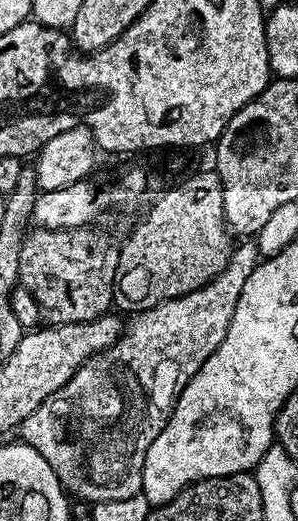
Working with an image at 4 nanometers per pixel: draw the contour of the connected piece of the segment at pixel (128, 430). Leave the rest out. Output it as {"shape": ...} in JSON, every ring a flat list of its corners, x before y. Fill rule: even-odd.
{"shape":[[244,241,241,243,244,244,241,247,239,244,233,250,232,260,226,265,226,269,222,269,222,273,218,277,214,277,212,283,207,283,206,286,194,293,186,293,182,297,171,299,157,307,151,307,149,311,133,314,131,316,132,324,129,327,127,324,123,328,120,340,114,346,106,349,101,355,95,355,92,359,87,359,74,373,74,377,70,377,70,381,66,381,66,385,62,385,62,389,58,389,53,395,46,397,46,401,42,401,42,405,38,405,38,409,34,409,34,413,30,413,30,417,26,417,26,421,20,423,18,428,19,438,28,443,38,453,42,453,42,457,46,457,50,469,54,469,54,473,60,479,61,484,73,496,76,494,80,499,89,499,88,503,93,505,98,502,120,502,123,499,141,494,142,469,146,461,146,453,150,449,150,445,154,445,154,437,158,437,158,433,162,433,166,421,170,421,172,410,182,393,182,389,186,389,186,385,194,377,194,373,198,373,198,369,202,369,206,357,210,357,210,353,214,353,218,349,218,345,222,345,222,337,226,337,226,329,230,329,230,317,234,317,234,305,238,305,238,297,242,297,242,285,246,285,250,273,254,273,256,268,258,252,255,242]]}

